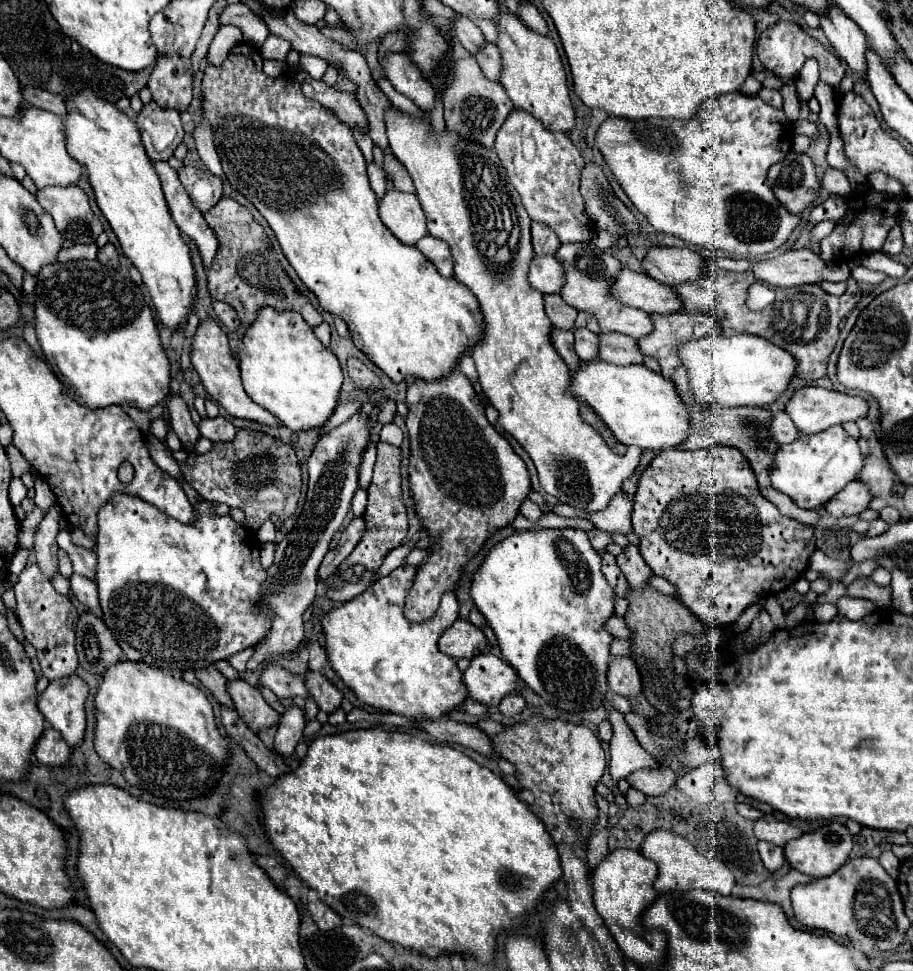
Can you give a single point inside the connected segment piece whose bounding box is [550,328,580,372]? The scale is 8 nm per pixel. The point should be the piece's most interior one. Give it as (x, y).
(562, 340)

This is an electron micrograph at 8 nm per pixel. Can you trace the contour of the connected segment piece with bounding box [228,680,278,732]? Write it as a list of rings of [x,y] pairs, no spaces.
[[[230,680],[228,682],[228,694],[234,702],[236,712],[240,718],[248,724],[252,732],[260,732],[268,726],[272,726],[278,720],[278,712],[272,710],[266,700],[262,698],[260,690],[250,686],[244,680]]]

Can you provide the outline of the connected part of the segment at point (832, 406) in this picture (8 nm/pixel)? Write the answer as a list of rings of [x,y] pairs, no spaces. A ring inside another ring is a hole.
[[[804,386],[794,390],[794,394],[788,398],[784,412],[792,418],[800,434],[816,434],[822,432],[834,424],[842,424],[846,420],[856,420],[860,416],[868,414],[868,402],[860,396],[848,396],[836,390],[826,390],[820,386]]]

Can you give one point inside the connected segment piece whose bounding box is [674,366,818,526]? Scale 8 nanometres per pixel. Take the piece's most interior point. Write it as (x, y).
(746, 428)

